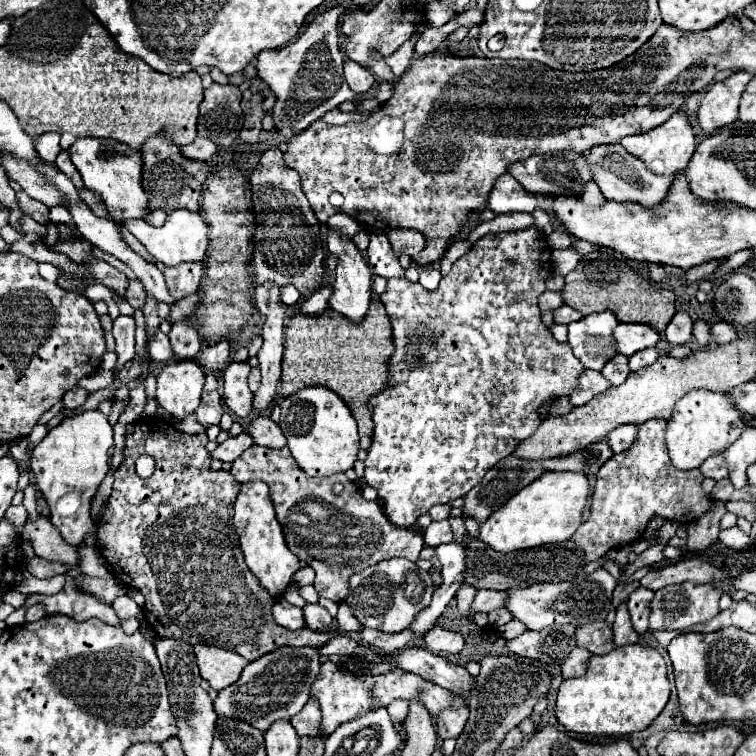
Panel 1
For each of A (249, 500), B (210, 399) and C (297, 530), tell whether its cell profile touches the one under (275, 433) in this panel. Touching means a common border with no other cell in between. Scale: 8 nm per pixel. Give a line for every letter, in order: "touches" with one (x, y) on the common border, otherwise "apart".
A: apart
B: apart
C: touches (269, 447)

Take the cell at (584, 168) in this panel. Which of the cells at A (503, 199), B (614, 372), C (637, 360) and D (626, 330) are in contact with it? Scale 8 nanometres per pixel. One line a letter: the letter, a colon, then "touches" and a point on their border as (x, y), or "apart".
A: touches (522, 184)
B: apart
C: apart
D: apart

